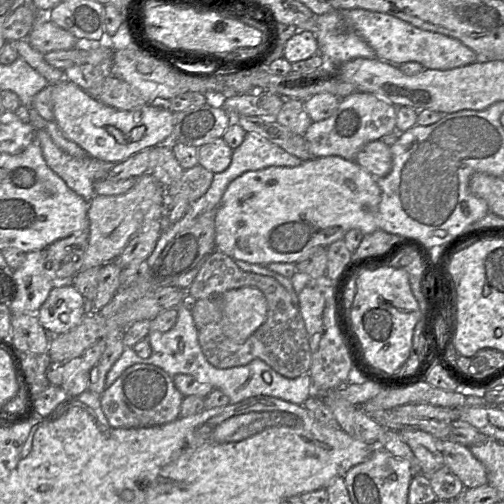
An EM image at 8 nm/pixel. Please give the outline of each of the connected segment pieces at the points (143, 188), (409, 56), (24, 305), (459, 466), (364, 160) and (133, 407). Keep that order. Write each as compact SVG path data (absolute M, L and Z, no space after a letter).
M145 173L137 178L135 185L120 195L94 195L88 207L89 241L81 270L102 266L113 261L139 230L144 215L153 203L165 202L166 187L152 174Z
M361 8L340 11L346 28L364 39L374 49L377 58L390 64L416 62L424 69L445 71L477 62L477 54L460 41L439 33L421 30L389 14Z
M45 250L26 253L23 264L13 271L14 296L9 303L11 314L36 314L56 283L46 275Z
M440 440L438 449L443 454L445 467L462 481L466 489L488 484L485 466L472 454L469 447Z
M381 140L371 141L357 153L355 160L376 179L387 176L392 170L392 153L390 146Z
M151 364L128 367L100 397L101 408L113 428L144 428L159 426L180 417L184 396L175 387L173 378Z

